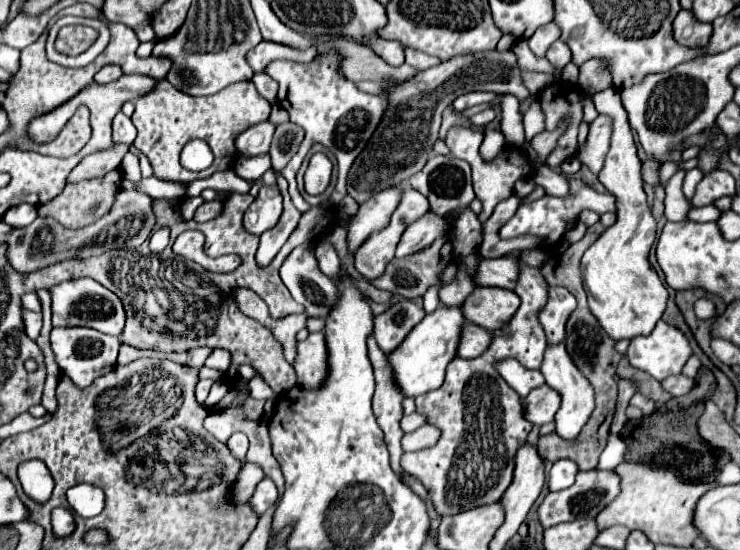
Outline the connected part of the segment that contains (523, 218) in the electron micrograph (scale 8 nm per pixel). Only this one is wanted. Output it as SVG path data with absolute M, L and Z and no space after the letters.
M571 179L571 193L567 197L551 197L545 195L539 201L533 201L529 205L519 205L517 213L501 227L499 235L501 239L509 239L509 237L517 237L521 233L529 233L529 235L539 235L545 241L545 247L557 245L563 239L565 233L565 223L567 221L577 221L577 215L581 209L593 209L595 213L607 213L607 211L615 211L615 197L611 195L601 195L597 191L593 191L589 185L585 185L583 181Z

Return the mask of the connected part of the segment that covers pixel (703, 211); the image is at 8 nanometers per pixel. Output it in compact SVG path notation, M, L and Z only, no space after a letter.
M709 205L709 207L693 207L689 211L689 219L697 221L697 223L703 223L703 221L717 221L721 217L721 211L715 207L715 205Z

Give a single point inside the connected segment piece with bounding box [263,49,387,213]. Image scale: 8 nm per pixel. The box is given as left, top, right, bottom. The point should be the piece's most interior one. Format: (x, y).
(333, 111)

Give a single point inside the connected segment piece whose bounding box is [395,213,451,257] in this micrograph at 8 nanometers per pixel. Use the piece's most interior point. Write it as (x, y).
(423, 232)

